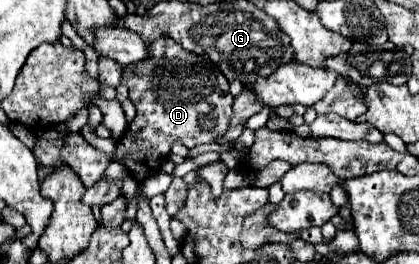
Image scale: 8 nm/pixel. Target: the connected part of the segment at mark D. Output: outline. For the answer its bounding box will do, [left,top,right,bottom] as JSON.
[61,38,233,188]

